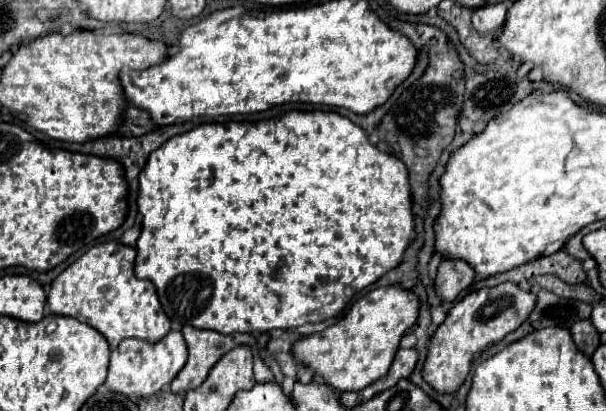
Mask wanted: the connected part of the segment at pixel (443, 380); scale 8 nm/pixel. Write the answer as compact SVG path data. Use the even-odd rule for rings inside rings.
M503 283L493 289L479 289L465 295L447 313L447 319L437 327L429 341L427 359L423 363L421 375L437 393L455 393L465 381L471 359L478 351L500 342L507 333L515 331L531 313L535 305L535 295L521 291L515 283Z

